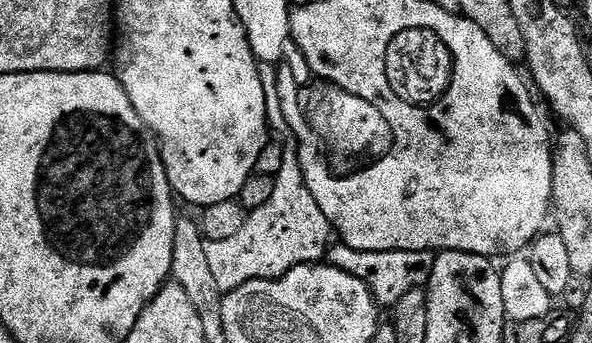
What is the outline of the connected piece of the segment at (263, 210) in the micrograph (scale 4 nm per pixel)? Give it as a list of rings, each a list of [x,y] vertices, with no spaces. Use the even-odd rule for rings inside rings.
[[[292,141],[283,142],[284,154],[282,155],[282,167],[274,174],[276,186],[274,195],[262,207],[249,212],[244,218],[242,231],[233,235],[230,239],[210,241],[204,246],[206,259],[210,262],[210,271],[214,275],[214,283],[222,291],[242,287],[247,281],[275,281],[283,273],[299,265],[314,265],[325,260],[324,252],[328,249],[328,236],[333,236],[334,230],[328,224],[324,209],[318,207],[316,195],[310,191],[307,176],[300,166],[300,153]]]

